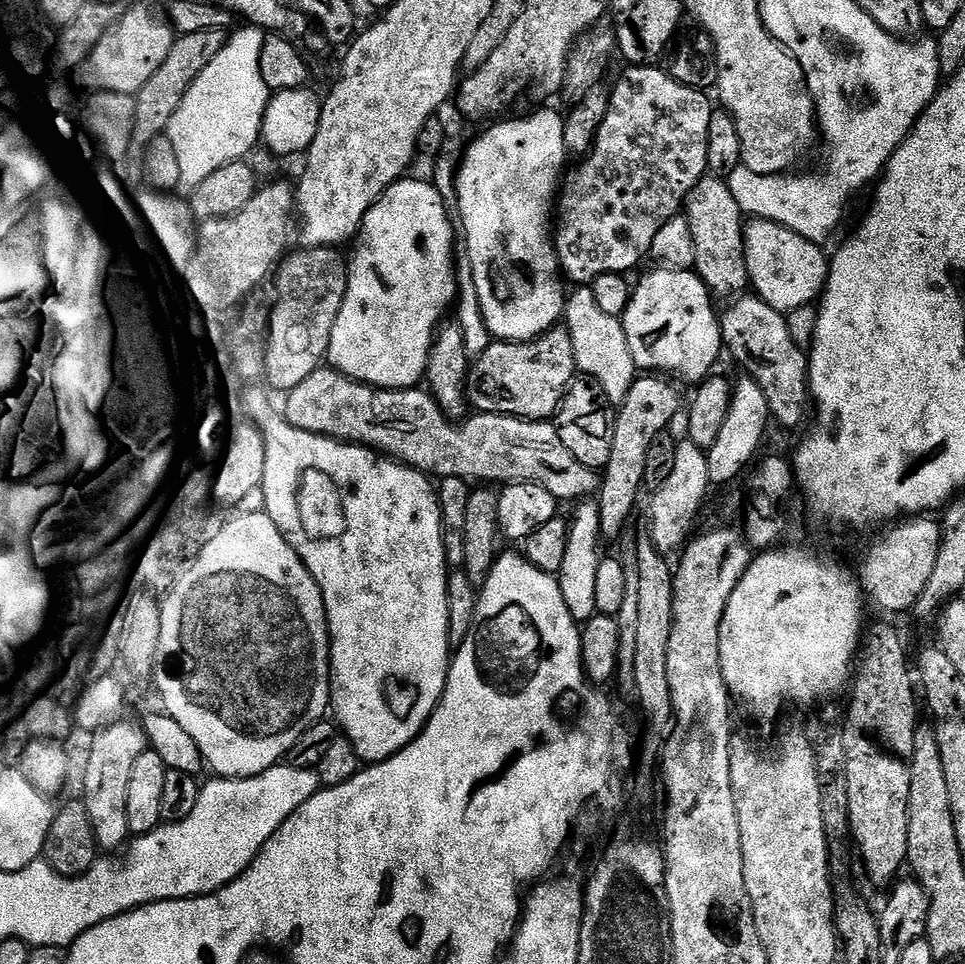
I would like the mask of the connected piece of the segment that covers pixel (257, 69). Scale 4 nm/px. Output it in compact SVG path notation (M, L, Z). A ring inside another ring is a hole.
M243 26L229 35L224 49L210 66L198 74L194 86L180 107L178 140L182 145L181 185L194 190L214 170L235 160L243 160L248 151L262 140L264 115L268 109L270 89L264 73L265 29Z

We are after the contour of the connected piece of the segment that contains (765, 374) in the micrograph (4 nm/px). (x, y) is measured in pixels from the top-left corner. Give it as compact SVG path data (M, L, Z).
M744 294L735 301L728 313L723 313L720 321L720 334L725 349L732 351L732 356L740 364L752 364L747 373L760 384L762 393L769 401L771 419L784 428L796 428L810 412L810 389L808 386L808 361L805 349L790 336L788 317L766 303L757 294Z

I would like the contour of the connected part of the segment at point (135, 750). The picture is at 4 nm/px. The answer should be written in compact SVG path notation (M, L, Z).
M118 722L99 735L100 741L92 748L88 773L84 776L82 803L90 814L97 845L108 852L114 851L115 848L123 849L129 843L126 798L130 795L130 780L132 771L138 766L138 758L142 758L144 752L150 748L148 737L139 723L124 723Z

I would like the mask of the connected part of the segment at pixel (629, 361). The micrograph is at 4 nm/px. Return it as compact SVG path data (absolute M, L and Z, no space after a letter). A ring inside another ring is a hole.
M580 286L575 291L576 293L573 296L571 293L566 300L566 326L572 333L579 367L583 371L585 368L588 371L585 373L602 385L613 401L623 401L638 378L635 354L631 350L623 319L602 310L599 301L594 298L591 287Z

